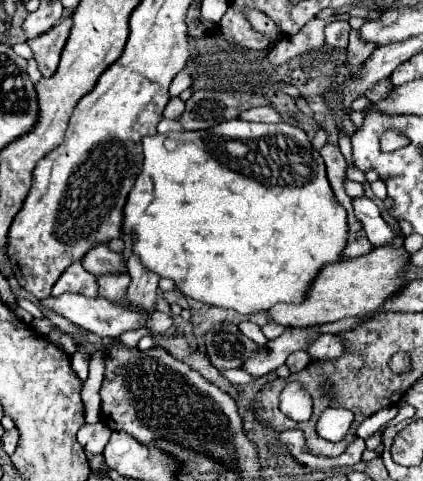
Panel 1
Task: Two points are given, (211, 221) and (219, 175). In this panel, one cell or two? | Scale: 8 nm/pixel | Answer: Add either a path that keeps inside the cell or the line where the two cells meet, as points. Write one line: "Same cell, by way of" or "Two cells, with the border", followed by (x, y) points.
Same cell, by way of (211, 198)

